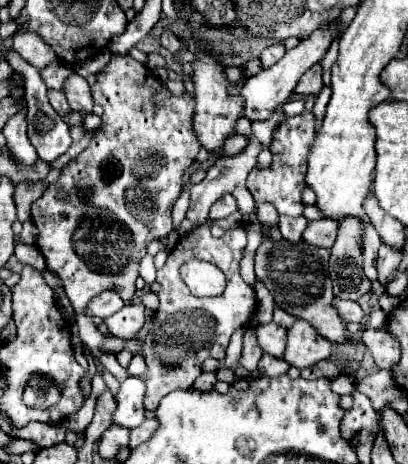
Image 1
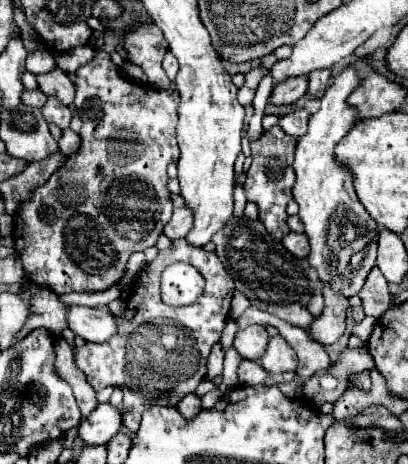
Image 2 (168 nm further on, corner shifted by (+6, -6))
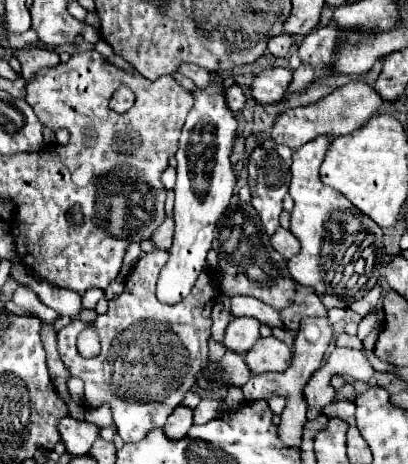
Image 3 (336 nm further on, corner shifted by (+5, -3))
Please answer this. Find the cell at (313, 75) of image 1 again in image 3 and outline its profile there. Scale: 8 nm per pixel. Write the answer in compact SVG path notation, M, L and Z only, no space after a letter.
M271 68L255 76L253 80L253 98L259 104L275 104L283 100L289 84L293 82L293 72L289 68Z

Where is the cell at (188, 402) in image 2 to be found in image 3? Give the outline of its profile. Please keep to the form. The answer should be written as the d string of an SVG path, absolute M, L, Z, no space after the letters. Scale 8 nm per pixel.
M177 406L173 414L167 418L165 434L169 438L183 438L187 436L187 430L191 428L191 424L193 424L193 410L187 406Z

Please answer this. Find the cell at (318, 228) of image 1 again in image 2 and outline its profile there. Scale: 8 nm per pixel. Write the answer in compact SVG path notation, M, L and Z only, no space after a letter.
M288 233L288 235L284 235L284 237L282 237L282 245L284 245L292 255L296 255L296 257L300 257L300 259L304 259L304 257L308 255L308 251L310 251L310 247L308 247L308 243L306 243L306 235L302 235L302 233Z

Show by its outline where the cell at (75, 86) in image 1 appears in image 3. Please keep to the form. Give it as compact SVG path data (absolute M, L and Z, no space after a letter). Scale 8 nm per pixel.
M29 46L23 50L15 50L15 54L23 66L23 70L21 70L23 80L31 80L37 74L37 70L41 70L41 68L55 68L59 64L57 52L53 52L49 48Z

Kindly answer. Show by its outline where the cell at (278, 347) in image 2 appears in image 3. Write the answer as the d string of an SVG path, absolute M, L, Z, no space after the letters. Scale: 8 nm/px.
M269 336L269 338L261 338L245 354L245 360L253 374L285 372L285 368L291 364L291 350L287 344L283 344L275 336Z

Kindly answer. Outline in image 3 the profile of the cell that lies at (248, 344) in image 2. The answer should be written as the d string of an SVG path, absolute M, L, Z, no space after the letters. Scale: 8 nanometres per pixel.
M233 318L225 330L223 346L237 354L247 354L247 348L251 348L261 338L259 326L261 324L255 318Z

